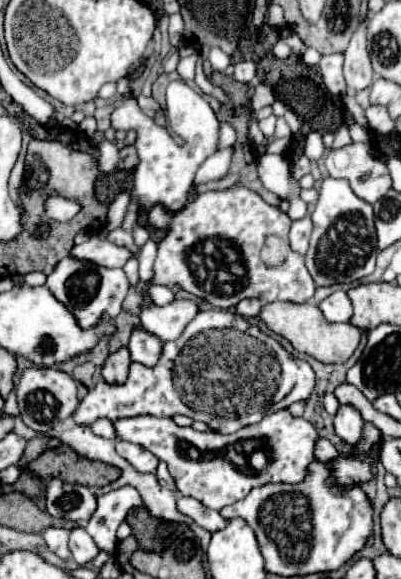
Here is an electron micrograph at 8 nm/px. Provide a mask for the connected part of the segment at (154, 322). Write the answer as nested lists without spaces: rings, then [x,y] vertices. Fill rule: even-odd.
[[[149,288],[141,290],[141,324],[161,340],[177,340],[197,312],[199,304],[195,300],[173,300],[167,306],[157,306],[149,296]]]

